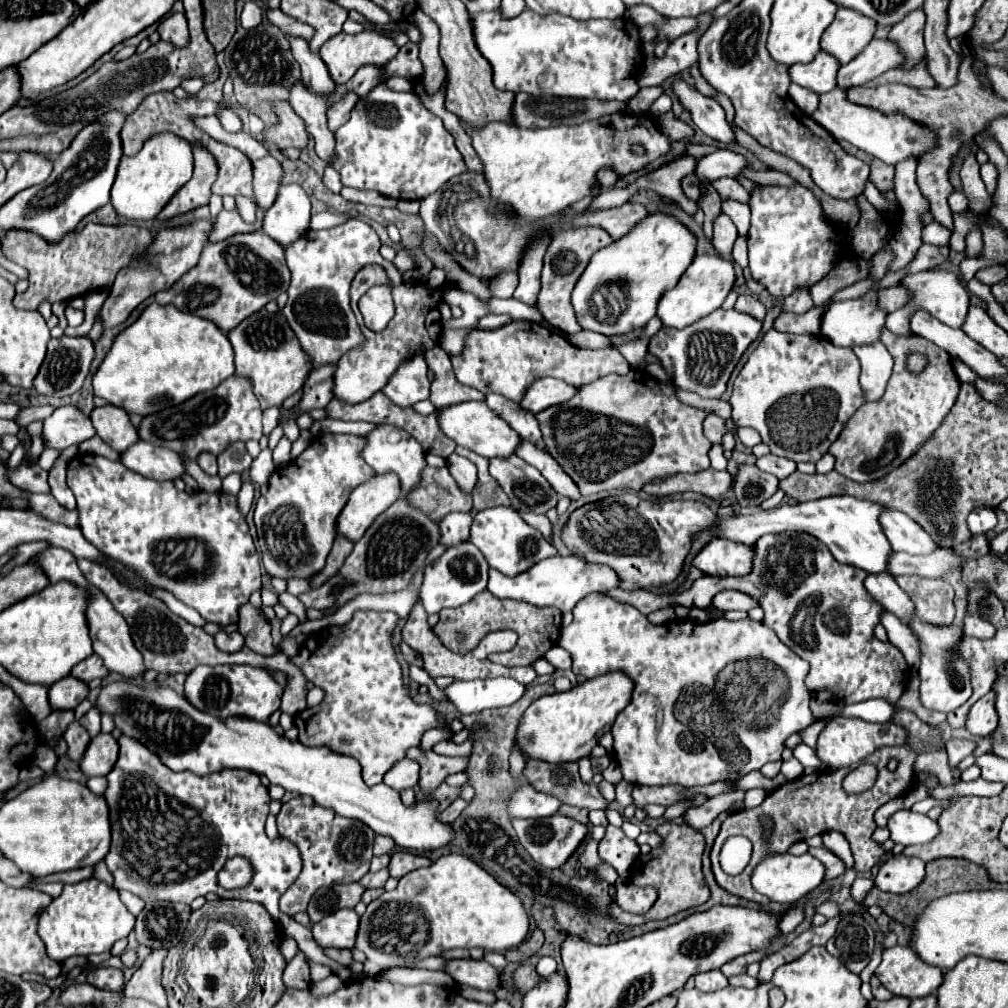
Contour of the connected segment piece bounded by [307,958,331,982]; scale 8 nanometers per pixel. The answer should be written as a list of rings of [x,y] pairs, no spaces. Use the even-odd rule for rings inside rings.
[[[307,958],[307,962],[309,962],[309,968],[311,968],[311,980],[313,980],[313,982],[319,982],[331,974],[329,966],[325,966],[325,964],[315,964],[315,962],[311,962],[309,958]]]

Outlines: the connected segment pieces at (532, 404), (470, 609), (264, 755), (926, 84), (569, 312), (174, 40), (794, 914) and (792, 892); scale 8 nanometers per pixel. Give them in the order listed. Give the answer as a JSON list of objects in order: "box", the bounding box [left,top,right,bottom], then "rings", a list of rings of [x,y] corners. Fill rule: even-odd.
[{"box":[523,378,577,414],"rings":[[[541,378],[527,390],[523,398],[523,408],[537,414],[549,406],[569,402],[575,394],[577,394],[577,388],[571,384],[565,384],[563,380]]]},{"box":[433,590,561,666],"rings":[[[487,590],[477,594],[471,602],[467,602],[461,608],[449,608],[441,610],[439,614],[439,624],[433,628],[441,642],[453,650],[455,654],[467,654],[473,650],[479,640],[497,630],[515,630],[519,634],[519,640],[513,650],[509,652],[499,652],[499,654],[489,654],[491,662],[503,664],[503,666],[531,666],[535,660],[539,660],[551,646],[557,644],[559,632],[561,632],[561,612],[557,608],[537,608],[529,606],[527,602],[513,602],[513,600],[499,600],[493,598]]]},{"box":[97,680,453,850],"rings":[[[125,680],[107,682],[97,698],[97,708],[103,714],[115,714],[117,728],[145,742],[171,770],[209,774],[223,768],[243,768],[263,774],[271,784],[279,784],[287,792],[311,796],[317,804],[333,808],[341,816],[365,822],[375,834],[393,838],[405,850],[429,850],[411,846],[431,846],[435,850],[453,840],[453,828],[437,820],[437,802],[417,802],[413,808],[405,808],[399,794],[389,786],[365,786],[361,766],[355,758],[333,754],[329,748],[307,748],[301,742],[291,742],[279,736],[269,724],[247,718],[227,718],[227,722],[221,722],[217,716],[189,706],[185,696],[179,696],[171,688],[141,688]]]},{"box":[863,58,935,88],"rings":[[[923,58],[919,64],[915,64],[913,68],[895,68],[895,70],[889,70],[881,76],[877,76],[875,80],[863,84],[865,88],[877,88],[881,84],[889,84],[889,82],[899,82],[899,84],[907,84],[911,88],[935,88],[935,80],[931,78],[929,70],[927,70],[927,60]]]},{"box":[537,228,613,334],"rings":[[[577,228],[577,230],[567,230],[565,234],[557,234],[553,242],[549,244],[543,260],[543,272],[541,272],[541,292],[537,298],[537,308],[541,310],[545,322],[553,328],[563,330],[565,334],[577,334],[581,332],[581,326],[575,320],[575,310],[571,306],[571,292],[577,284],[577,278],[583,274],[583,270],[589,264],[589,258],[609,246],[613,240],[605,230],[601,228]]]},{"box":[159,14,189,48],"rings":[[[169,14],[169,18],[165,18],[159,24],[159,34],[161,40],[167,40],[179,48],[189,44],[189,30],[187,30],[187,18],[185,14]]]},{"box":[779,906,805,938],"rings":[[[801,906],[801,908],[791,908],[791,910],[783,916],[783,920],[781,920],[781,924],[779,924],[779,928],[781,928],[781,938],[787,936],[787,934],[791,934],[791,932],[803,922],[803,916],[805,916],[803,906]]]},{"box":[751,854,825,904],"rings":[[[767,854],[753,870],[751,874],[751,884],[757,892],[765,894],[769,900],[775,900],[779,904],[793,904],[801,898],[805,898],[807,894],[811,894],[825,876],[825,868],[823,864],[813,858],[811,854],[803,854],[803,856],[791,856],[791,854]]]}]

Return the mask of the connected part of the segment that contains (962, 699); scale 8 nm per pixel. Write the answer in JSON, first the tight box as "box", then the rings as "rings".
{"box":[911,616,971,712],"rings":[[[917,616],[911,622],[911,628],[915,634],[921,638],[921,666],[919,666],[919,676],[921,676],[921,702],[925,708],[939,710],[939,712],[951,712],[965,704],[971,696],[971,682],[969,682],[969,666],[951,652],[951,646],[959,640],[961,628],[955,626],[925,626]]]}

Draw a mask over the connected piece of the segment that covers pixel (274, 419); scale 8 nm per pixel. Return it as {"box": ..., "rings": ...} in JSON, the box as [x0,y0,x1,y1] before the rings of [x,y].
{"box":[263,406,281,436],"rings":[[[273,406],[273,408],[265,410],[265,420],[263,420],[263,434],[265,436],[269,436],[271,430],[277,426],[279,416],[281,416],[281,408],[279,406]]]}

